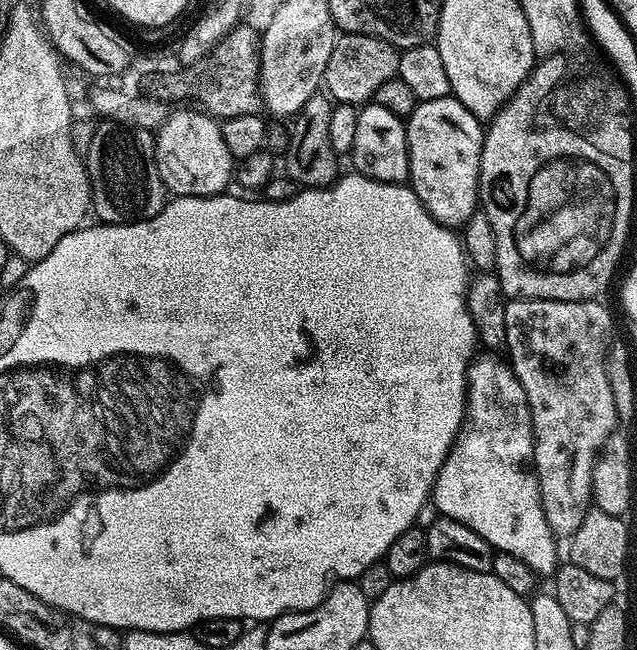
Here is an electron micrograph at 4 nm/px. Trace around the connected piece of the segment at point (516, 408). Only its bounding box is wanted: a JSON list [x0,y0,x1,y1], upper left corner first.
[430,354,558,578]

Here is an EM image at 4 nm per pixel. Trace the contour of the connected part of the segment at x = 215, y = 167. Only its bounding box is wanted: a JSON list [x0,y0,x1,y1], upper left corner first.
[156,110,235,196]

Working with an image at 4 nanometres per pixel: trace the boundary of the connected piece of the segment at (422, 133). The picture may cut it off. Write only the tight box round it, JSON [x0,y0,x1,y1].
[406,94,485,230]

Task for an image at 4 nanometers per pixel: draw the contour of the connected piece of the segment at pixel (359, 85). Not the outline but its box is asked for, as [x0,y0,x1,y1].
[323,32,400,106]

